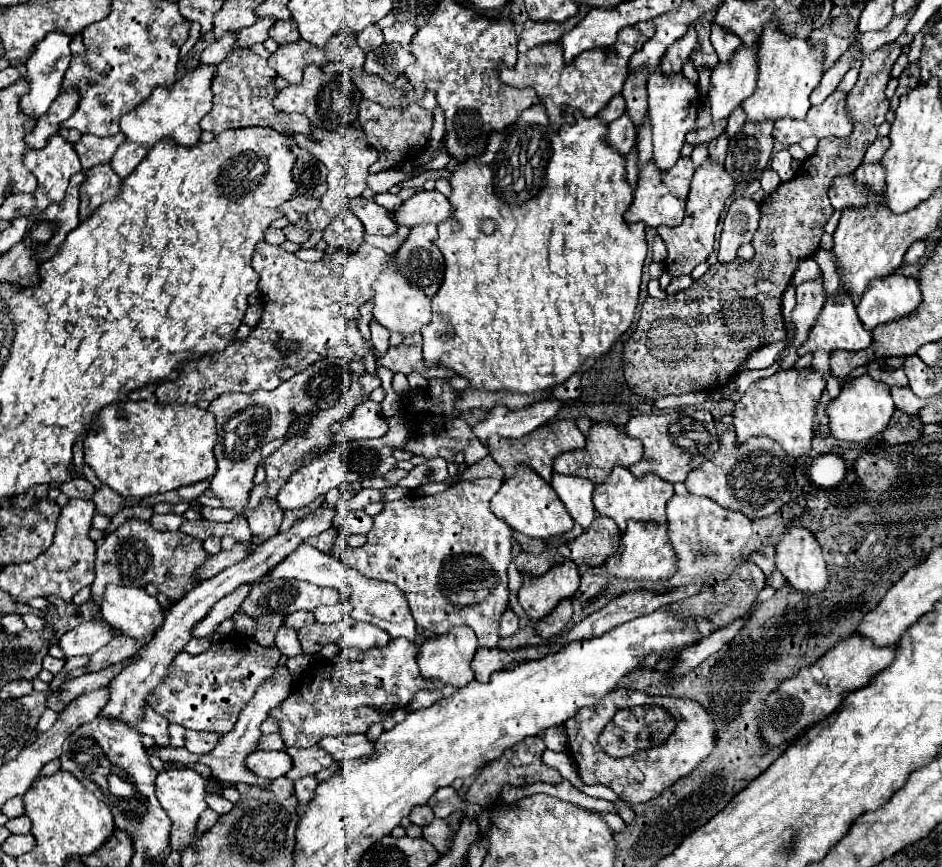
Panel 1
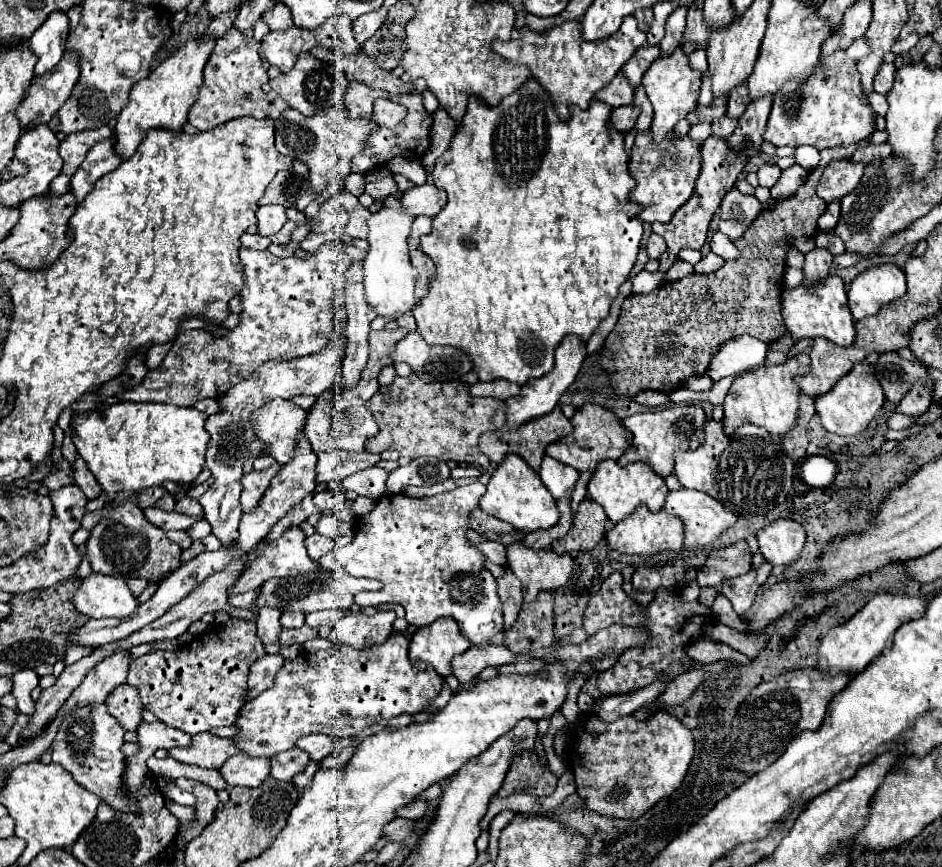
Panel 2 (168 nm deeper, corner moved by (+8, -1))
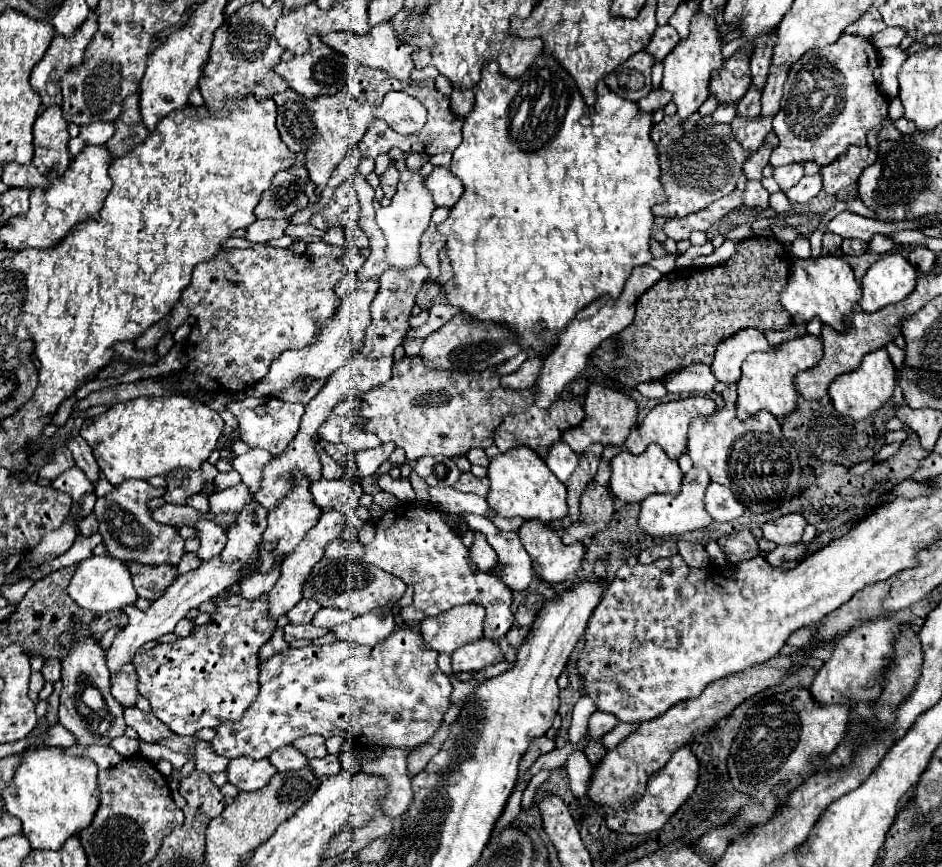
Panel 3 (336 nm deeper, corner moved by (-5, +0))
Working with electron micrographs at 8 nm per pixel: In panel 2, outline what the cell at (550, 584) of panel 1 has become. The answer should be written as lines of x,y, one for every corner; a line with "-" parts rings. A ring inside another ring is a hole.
520,542
508,546
508,568
522,582
524,602
530,604
540,592
564,586
572,572
570,554
558,556
552,550
536,552

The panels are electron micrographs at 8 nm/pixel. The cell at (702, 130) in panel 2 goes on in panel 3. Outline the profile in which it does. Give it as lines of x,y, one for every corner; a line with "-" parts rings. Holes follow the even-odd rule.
731,103
731,107
717,107
713,113
715,123
731,123
731,119
737,115
737,103

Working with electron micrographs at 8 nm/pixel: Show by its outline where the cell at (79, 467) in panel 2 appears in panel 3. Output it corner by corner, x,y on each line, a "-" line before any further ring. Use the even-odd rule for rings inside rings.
75,435
75,437
71,437
71,439
67,441
67,449
73,453
75,465
77,465
79,469
83,469
85,475
87,475
91,481
97,481
97,477
99,477
99,467
97,467
97,461
95,461
95,457
93,457
91,447
89,447
79,435

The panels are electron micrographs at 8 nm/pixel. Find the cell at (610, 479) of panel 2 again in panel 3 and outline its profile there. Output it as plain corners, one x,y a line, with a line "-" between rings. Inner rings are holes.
651,443
643,455
631,455
629,451
621,451
617,457
611,459
611,469
613,469
613,475
611,475
611,491
617,499
621,499
623,503
641,503
647,495
653,495
653,493
671,493
671,495
677,495
681,491
681,479
683,479
683,473
677,465
675,459
667,457
667,453

